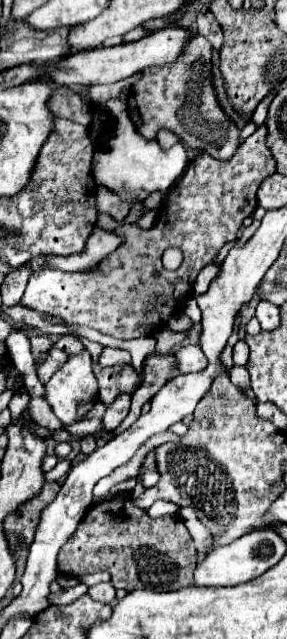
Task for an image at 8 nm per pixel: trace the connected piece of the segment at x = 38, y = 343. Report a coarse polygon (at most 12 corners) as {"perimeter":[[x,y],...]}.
{"perimeter":[[27,332],[35,358],[49,350],[51,342],[45,336]]}

